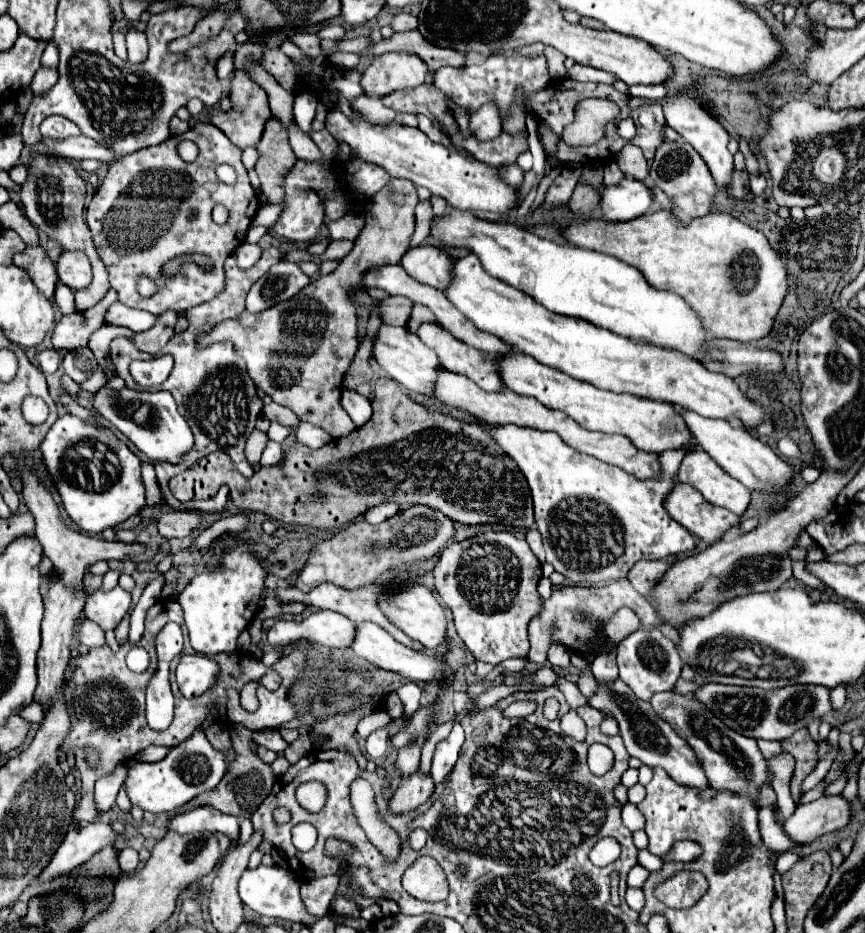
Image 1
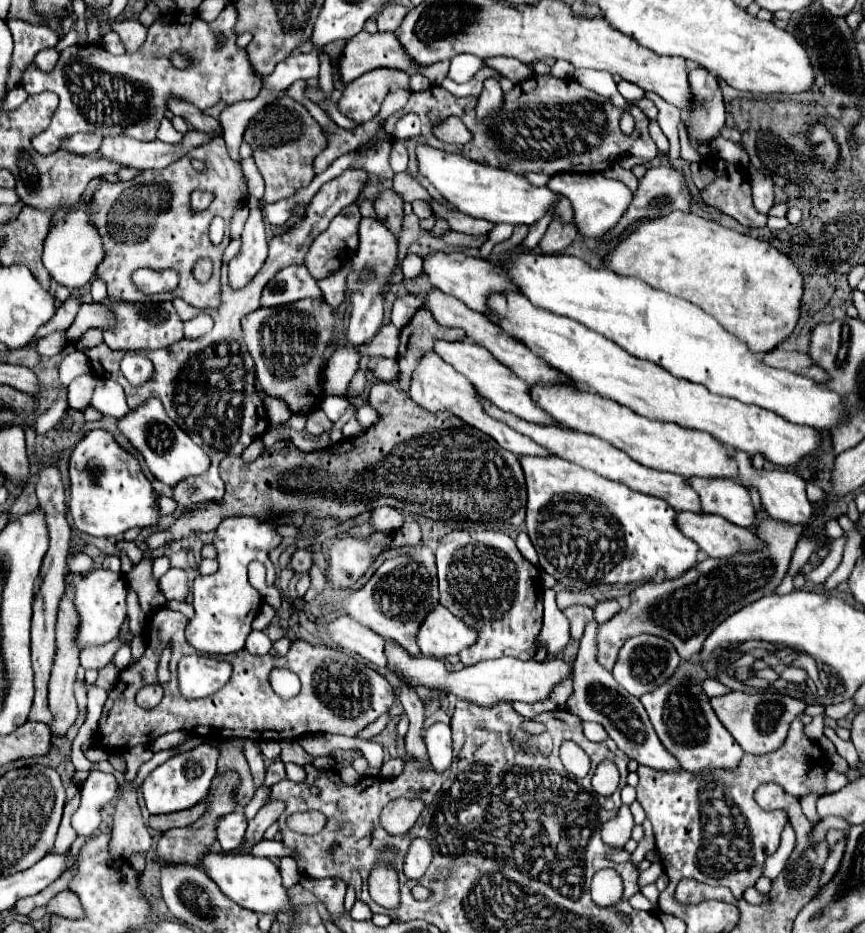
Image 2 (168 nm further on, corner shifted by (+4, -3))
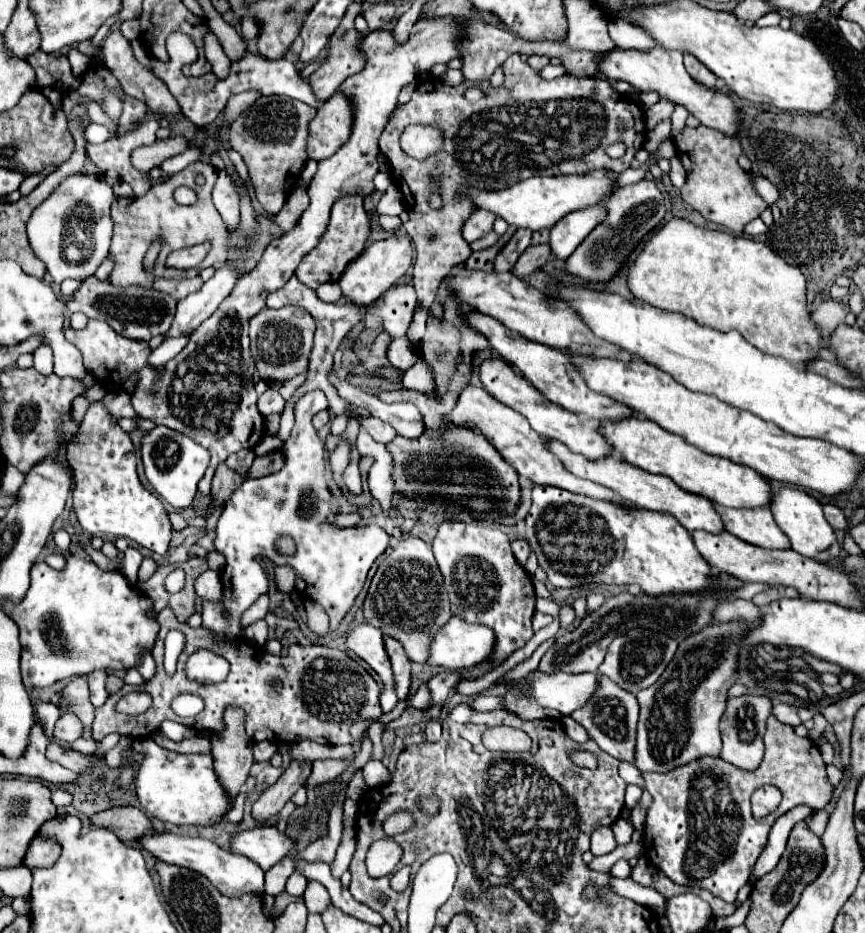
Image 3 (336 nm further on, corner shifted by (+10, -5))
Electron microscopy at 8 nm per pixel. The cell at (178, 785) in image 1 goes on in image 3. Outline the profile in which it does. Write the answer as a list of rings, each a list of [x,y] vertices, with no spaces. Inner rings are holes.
[[[153,739],[135,741],[135,749],[139,753],[145,753],[145,759],[139,765],[135,777],[137,797],[141,801],[141,807],[151,817],[175,825],[213,825],[221,821],[233,807],[215,777],[211,755],[169,751],[159,747]]]

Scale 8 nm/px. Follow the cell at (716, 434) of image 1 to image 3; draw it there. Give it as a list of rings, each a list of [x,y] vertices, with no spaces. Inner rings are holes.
[[[781,487],[777,493],[773,493],[769,507],[771,507],[775,523],[789,537],[791,547],[797,553],[801,553],[809,559],[815,559],[815,561],[827,561],[827,559],[835,559],[839,555],[839,551],[825,551],[833,543],[837,547],[837,535],[833,533],[831,525],[825,521],[817,499],[813,499],[811,495],[807,495],[805,491],[801,491],[797,487]]]

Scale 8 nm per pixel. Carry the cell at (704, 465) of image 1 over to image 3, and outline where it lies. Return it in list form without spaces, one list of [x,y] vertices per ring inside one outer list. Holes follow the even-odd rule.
[[[713,503],[717,515],[721,517],[725,529],[735,537],[765,547],[765,549],[787,549],[791,547],[787,535],[775,525],[769,507],[743,507],[727,509],[719,503]]]

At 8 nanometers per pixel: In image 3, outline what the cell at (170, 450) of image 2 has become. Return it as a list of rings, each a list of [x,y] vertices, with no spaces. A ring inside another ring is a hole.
[[[157,425],[155,429],[143,435],[141,457],[143,457],[147,481],[153,485],[153,489],[175,509],[189,507],[197,493],[197,483],[201,481],[201,477],[205,475],[209,467],[209,451],[197,445],[187,435],[173,431],[169,427]]]

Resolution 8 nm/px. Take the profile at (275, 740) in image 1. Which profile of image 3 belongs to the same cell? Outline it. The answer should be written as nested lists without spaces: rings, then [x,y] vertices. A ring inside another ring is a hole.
[[[273,741],[253,743],[253,757],[255,761],[269,761],[277,753],[277,745]]]

